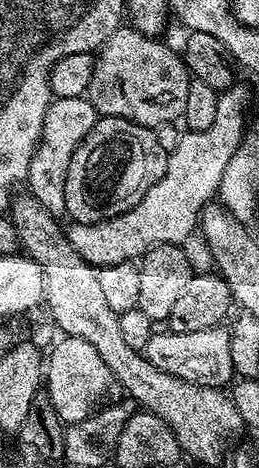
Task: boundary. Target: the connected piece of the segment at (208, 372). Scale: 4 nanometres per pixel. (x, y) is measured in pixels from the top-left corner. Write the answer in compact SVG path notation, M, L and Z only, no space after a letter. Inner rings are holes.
M215 326L206 332L163 333L153 333L142 351L154 368L160 368L162 372L187 382L197 382L200 386L224 388L233 381L232 336L227 329Z

